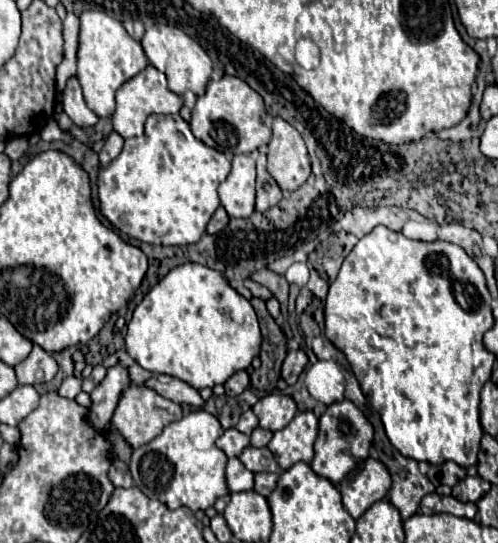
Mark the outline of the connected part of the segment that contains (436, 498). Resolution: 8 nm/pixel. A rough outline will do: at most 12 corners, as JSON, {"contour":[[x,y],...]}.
{"contour":[[425,495],[421,511],[425,515],[449,513],[473,519],[475,503],[463,503],[455,497]]}

